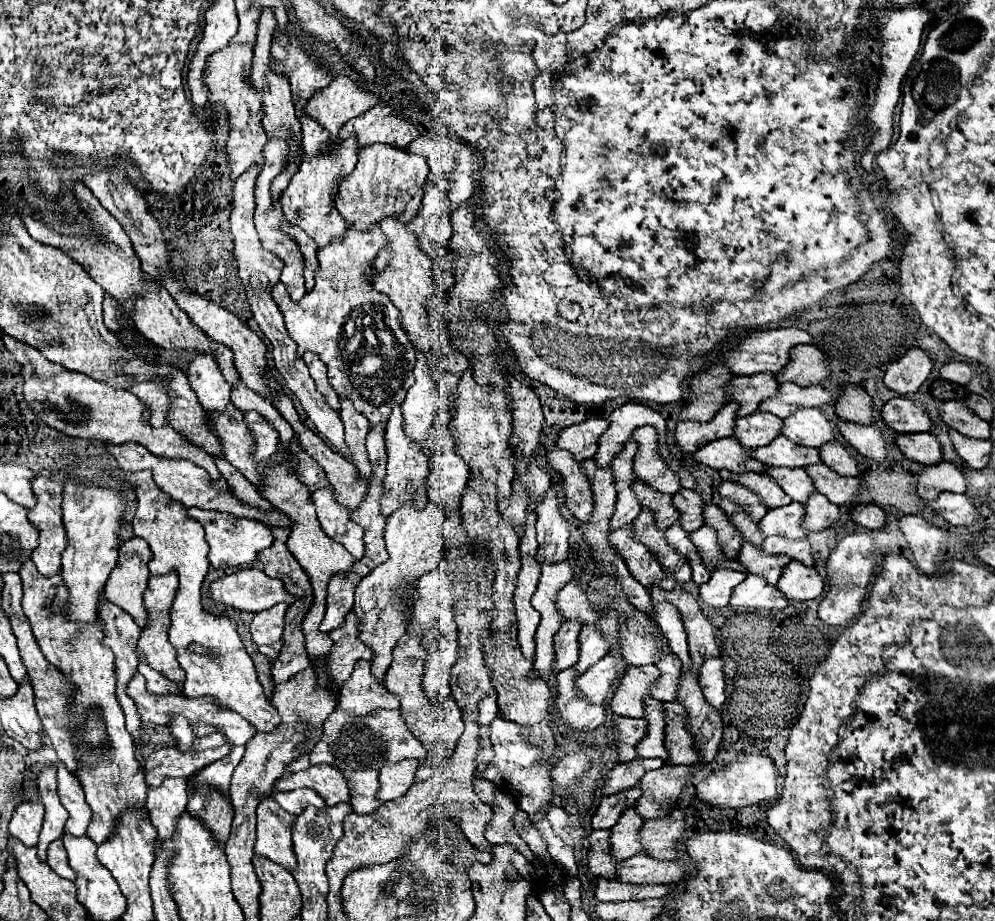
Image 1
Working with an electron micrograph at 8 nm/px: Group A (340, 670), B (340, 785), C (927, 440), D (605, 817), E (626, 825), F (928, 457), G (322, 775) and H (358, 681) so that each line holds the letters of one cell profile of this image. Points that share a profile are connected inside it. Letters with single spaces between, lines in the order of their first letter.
A
B G
C F
D
E
H

